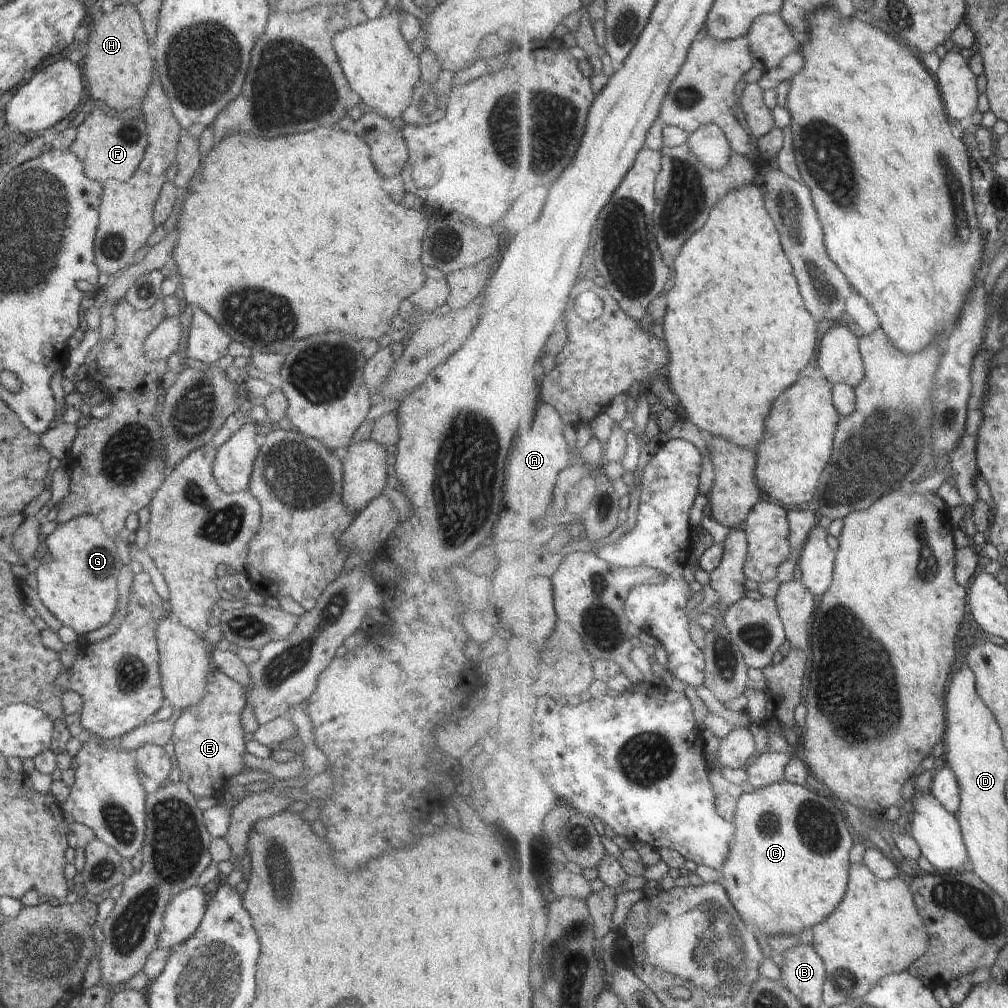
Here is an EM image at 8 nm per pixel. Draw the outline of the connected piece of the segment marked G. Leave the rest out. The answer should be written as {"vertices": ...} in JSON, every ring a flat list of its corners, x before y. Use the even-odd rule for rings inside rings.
{"vertices":[[90,514,78,516,58,525,45,541,51,553,50,562,40,564,36,570,37,593,42,604,62,622,70,626,78,635,85,635,104,628,116,614,118,608,117,579,124,562,113,539,104,532,102,523]]}

